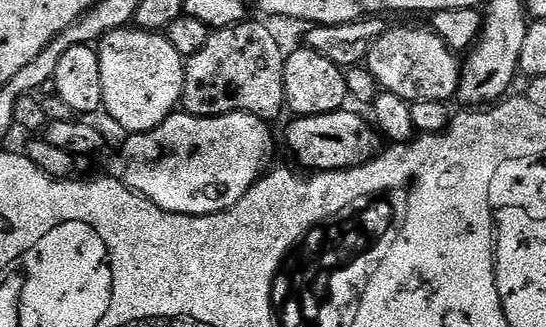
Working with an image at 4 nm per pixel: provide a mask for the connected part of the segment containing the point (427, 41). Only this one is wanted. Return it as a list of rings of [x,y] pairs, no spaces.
[[[387,28],[374,42],[368,54],[368,68],[383,90],[402,97],[409,103],[415,101],[449,102],[458,92],[460,61],[455,50],[450,49],[429,28]]]

